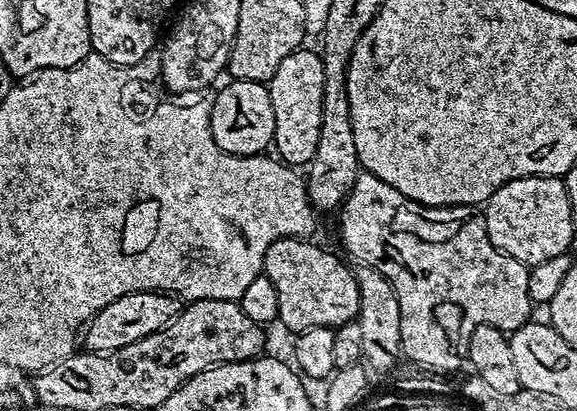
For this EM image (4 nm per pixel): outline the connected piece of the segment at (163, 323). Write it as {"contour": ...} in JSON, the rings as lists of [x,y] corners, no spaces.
{"contour":[[[154,289],[121,295],[121,299],[113,299],[109,307],[97,311],[97,315],[87,322],[81,334],[82,348],[88,353],[112,353],[121,347],[129,347],[129,343],[137,343],[137,339],[169,327],[169,323],[177,319],[180,308],[178,296]]]}

